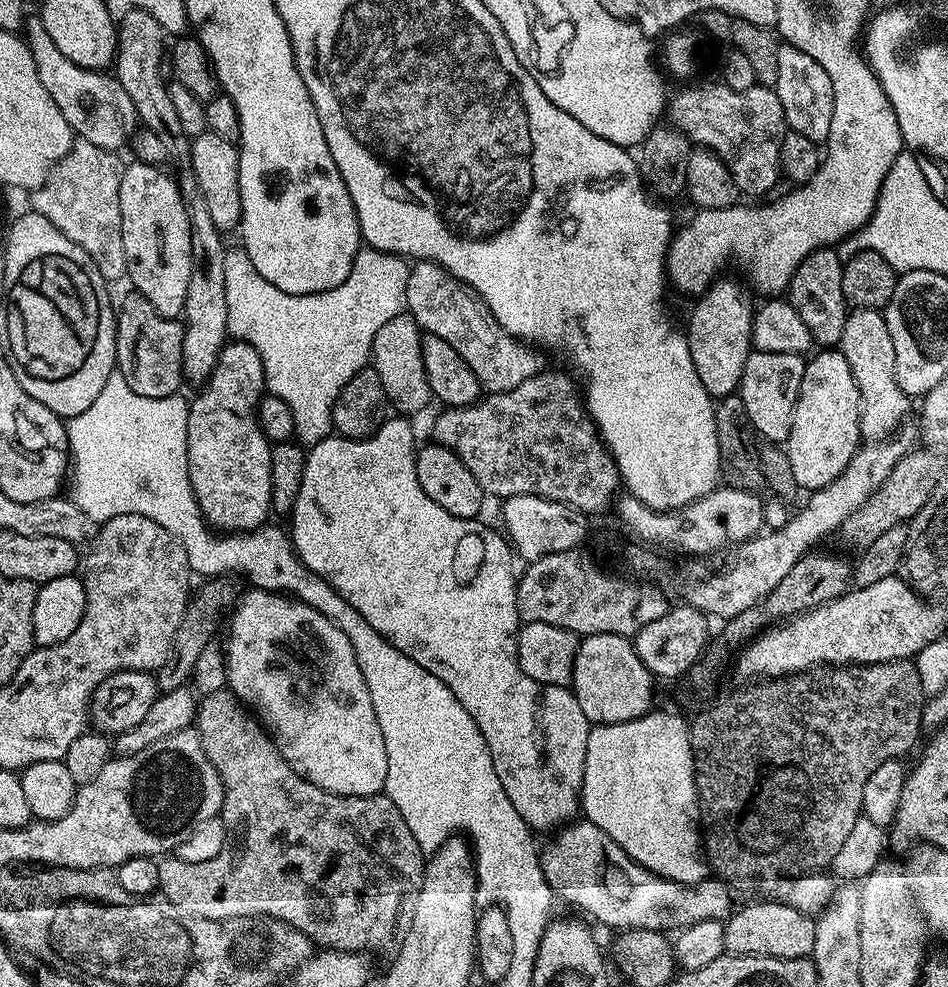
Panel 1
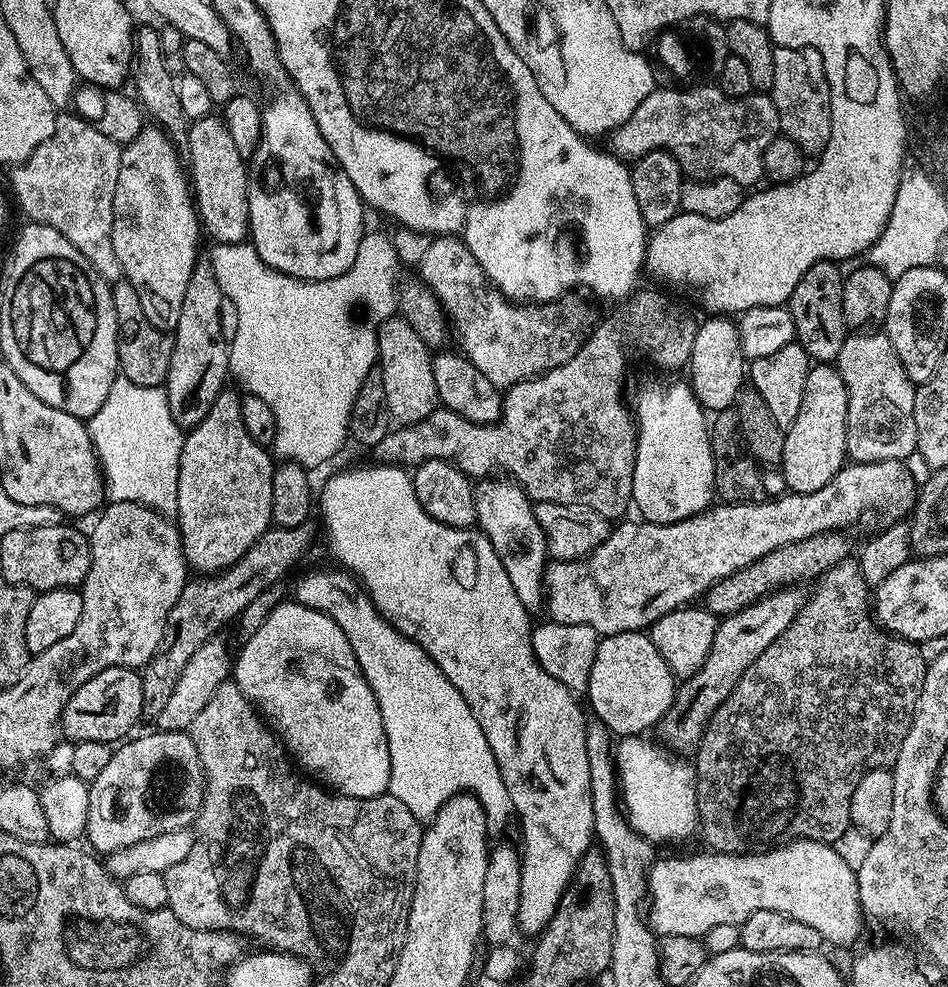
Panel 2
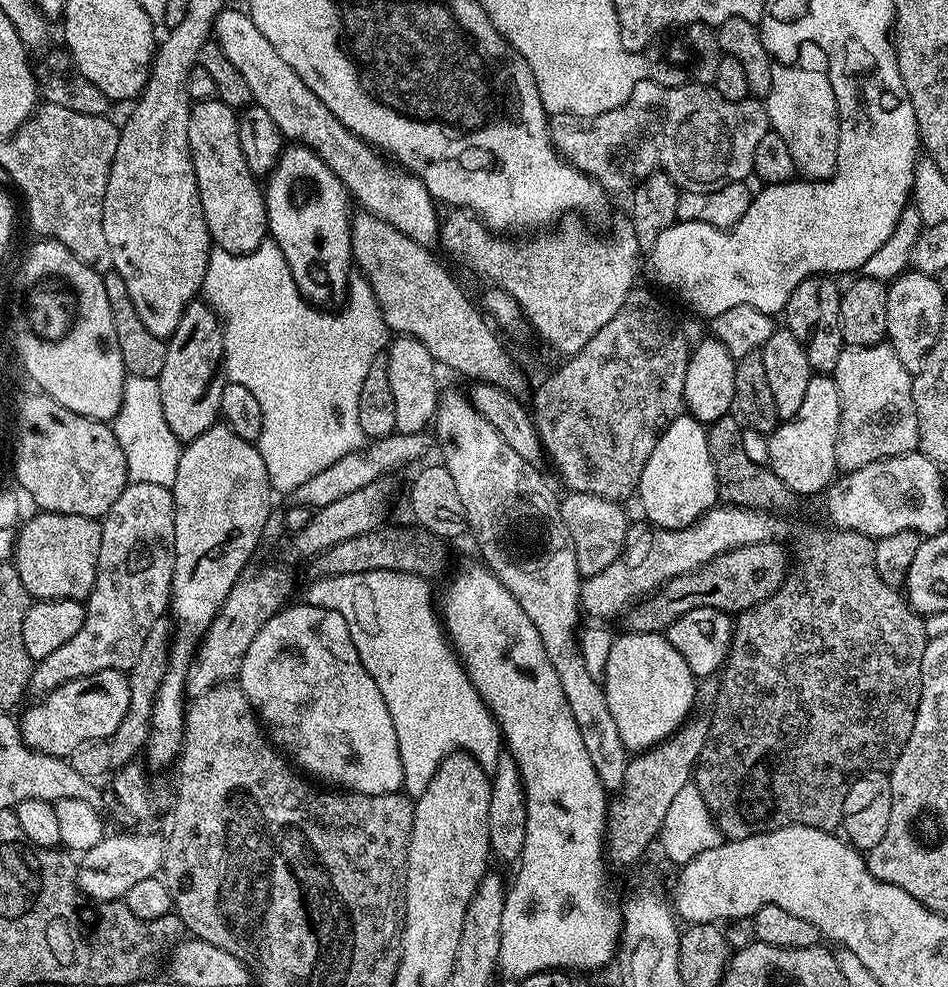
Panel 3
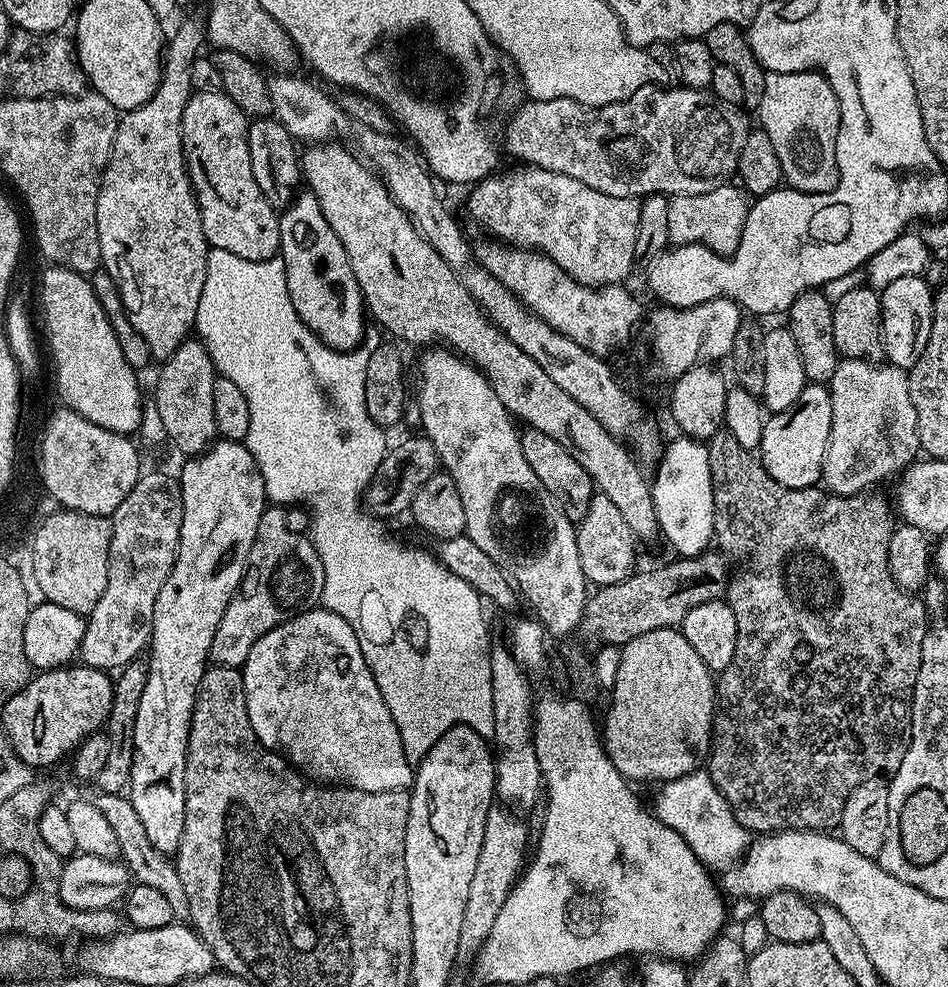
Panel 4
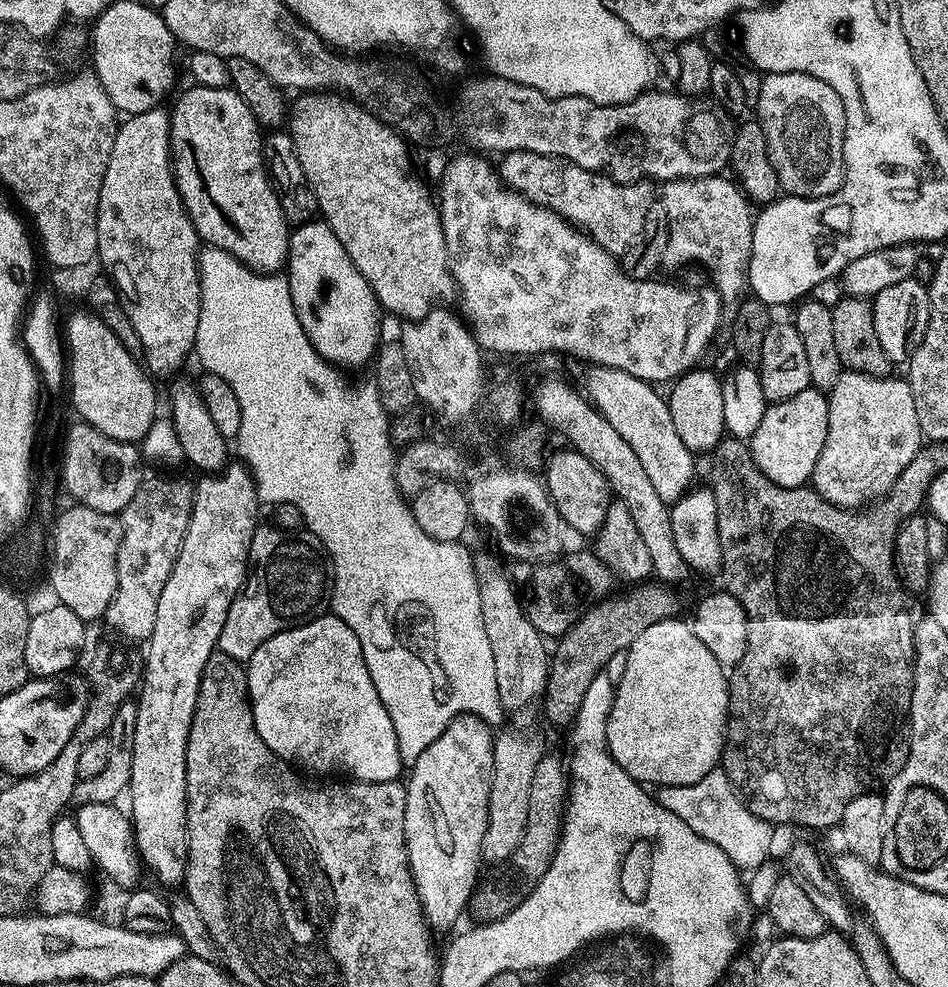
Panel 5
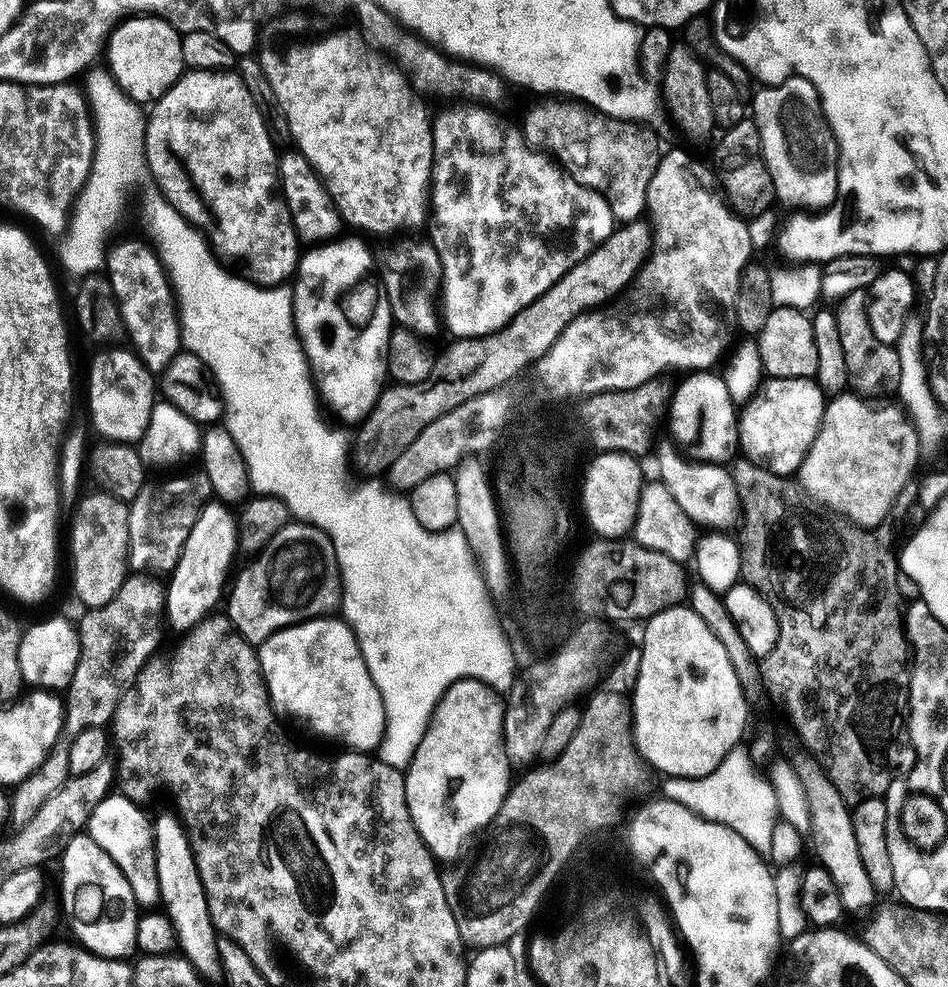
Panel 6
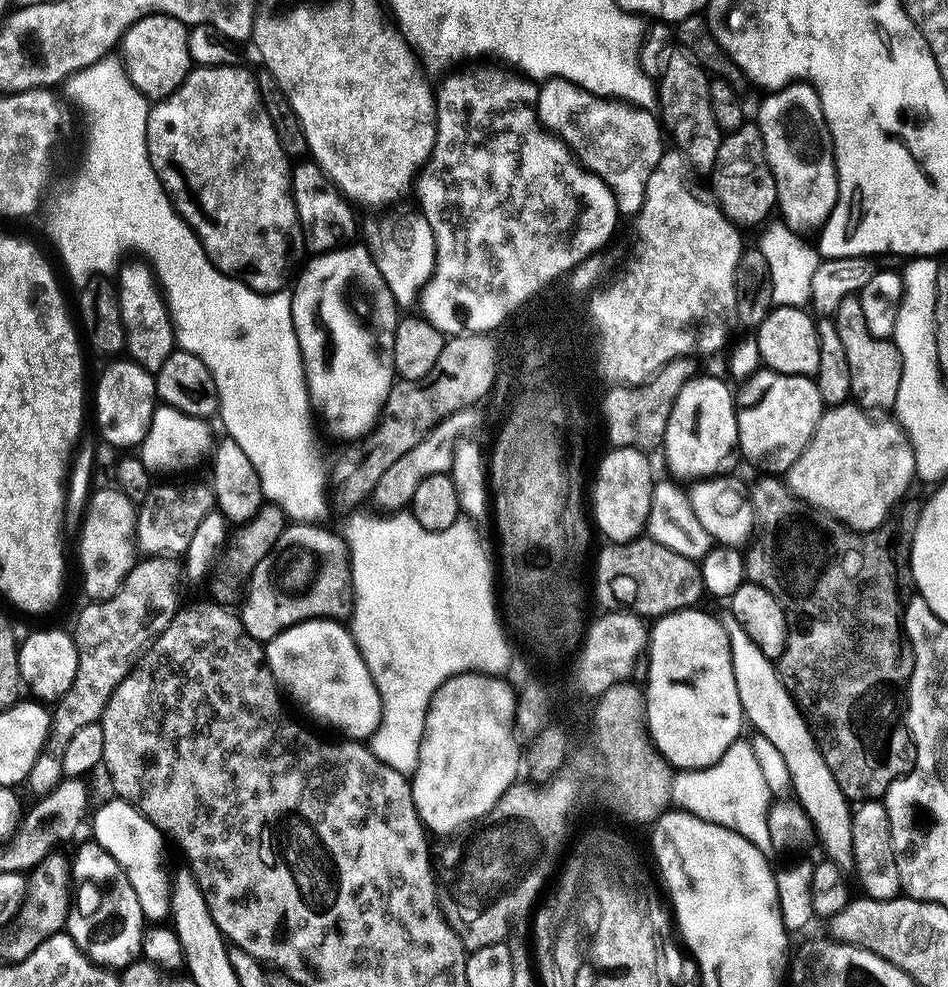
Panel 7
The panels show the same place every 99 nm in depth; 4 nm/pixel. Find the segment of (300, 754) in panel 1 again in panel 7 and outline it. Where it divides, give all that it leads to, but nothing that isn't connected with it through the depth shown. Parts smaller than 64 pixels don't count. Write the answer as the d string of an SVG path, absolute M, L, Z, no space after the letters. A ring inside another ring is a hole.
M307 620L301 624L290 626L282 634L275 636L273 640L267 641L266 644L266 659L268 662L268 669L272 671L272 677L275 678L277 685L285 693L289 692L302 707L308 712L313 712L318 719L324 724L329 724L332 728L337 728L341 737L349 740L359 740L361 742L367 741L372 735L376 733L376 728L380 725L380 695L378 694L378 686L374 686L374 678L370 678L370 670L366 666L366 662L362 658L362 654L358 650L358 646L354 642L351 631L341 621L338 620Z

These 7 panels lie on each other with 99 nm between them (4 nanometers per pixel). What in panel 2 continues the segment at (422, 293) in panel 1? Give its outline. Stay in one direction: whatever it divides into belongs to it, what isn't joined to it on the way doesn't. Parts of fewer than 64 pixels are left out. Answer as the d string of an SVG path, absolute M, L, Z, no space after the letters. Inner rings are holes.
M438 236L431 242L433 244L420 256L419 279L444 309L454 336L460 339L459 351L496 388L506 390L566 364L578 354L593 323L586 305L573 298L555 302L509 302L498 288L492 287L488 275L463 240Z

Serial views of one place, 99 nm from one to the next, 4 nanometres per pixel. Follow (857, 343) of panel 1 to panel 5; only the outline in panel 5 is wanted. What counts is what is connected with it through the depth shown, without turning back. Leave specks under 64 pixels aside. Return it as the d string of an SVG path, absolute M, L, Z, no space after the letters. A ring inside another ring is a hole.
M841 371L828 398L828 429L822 454L812 471L811 487L822 498L839 508L859 509L890 491L898 474L910 466L914 454L922 447L918 410L907 379L892 380L882 376L867 376L861 372Z

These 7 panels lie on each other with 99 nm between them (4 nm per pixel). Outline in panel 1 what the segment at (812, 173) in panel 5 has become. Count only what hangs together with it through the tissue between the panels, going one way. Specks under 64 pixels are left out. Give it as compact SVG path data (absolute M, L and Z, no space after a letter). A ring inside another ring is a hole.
M781 43L778 50L778 82L774 85L778 102L782 102L785 125L791 131L823 145L830 134L830 118L834 114L834 90L830 86L830 74L793 44Z

